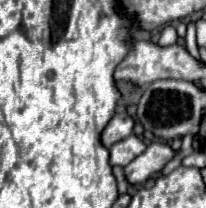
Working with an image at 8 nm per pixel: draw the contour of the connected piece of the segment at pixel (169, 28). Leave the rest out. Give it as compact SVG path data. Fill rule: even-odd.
M168 24L164 27L164 29L161 32L158 45L165 47L165 46L175 44L177 41L177 38L178 38L178 35L175 27L172 24Z

